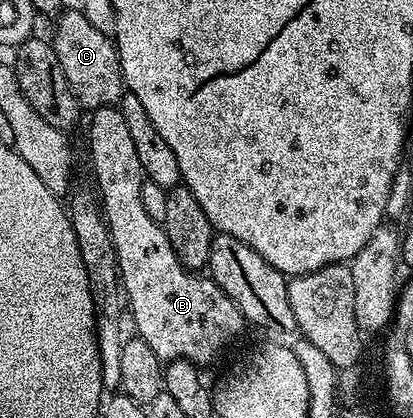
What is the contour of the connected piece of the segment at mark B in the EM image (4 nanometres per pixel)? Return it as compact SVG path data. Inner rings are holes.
M114 105L96 108L89 117L90 163L94 166L94 179L98 182L96 194L116 249L118 273L128 304L129 318L134 318L134 327L138 330L135 331L137 338L148 341L152 353L156 353L160 360L186 359L199 365L210 363L241 333L242 326L247 326L248 321L242 316L242 310L234 304L232 297L228 297L224 289L214 284L213 279L180 262L168 241L165 226L148 217L144 210L144 201L140 201L144 178L140 156L136 154L136 144L128 134L128 125L124 122L121 109Z

